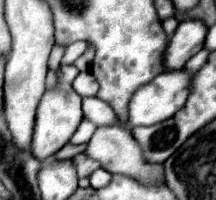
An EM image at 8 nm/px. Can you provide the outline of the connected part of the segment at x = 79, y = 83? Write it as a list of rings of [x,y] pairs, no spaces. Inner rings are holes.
[[[80,73],[74,81],[74,89],[80,97],[94,97],[96,95],[96,79],[92,73]]]

